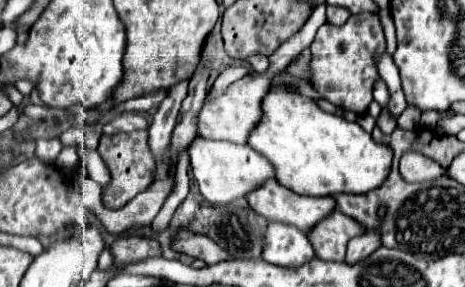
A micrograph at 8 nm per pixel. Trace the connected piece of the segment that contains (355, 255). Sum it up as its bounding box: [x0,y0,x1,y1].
[347,229,381,263]

